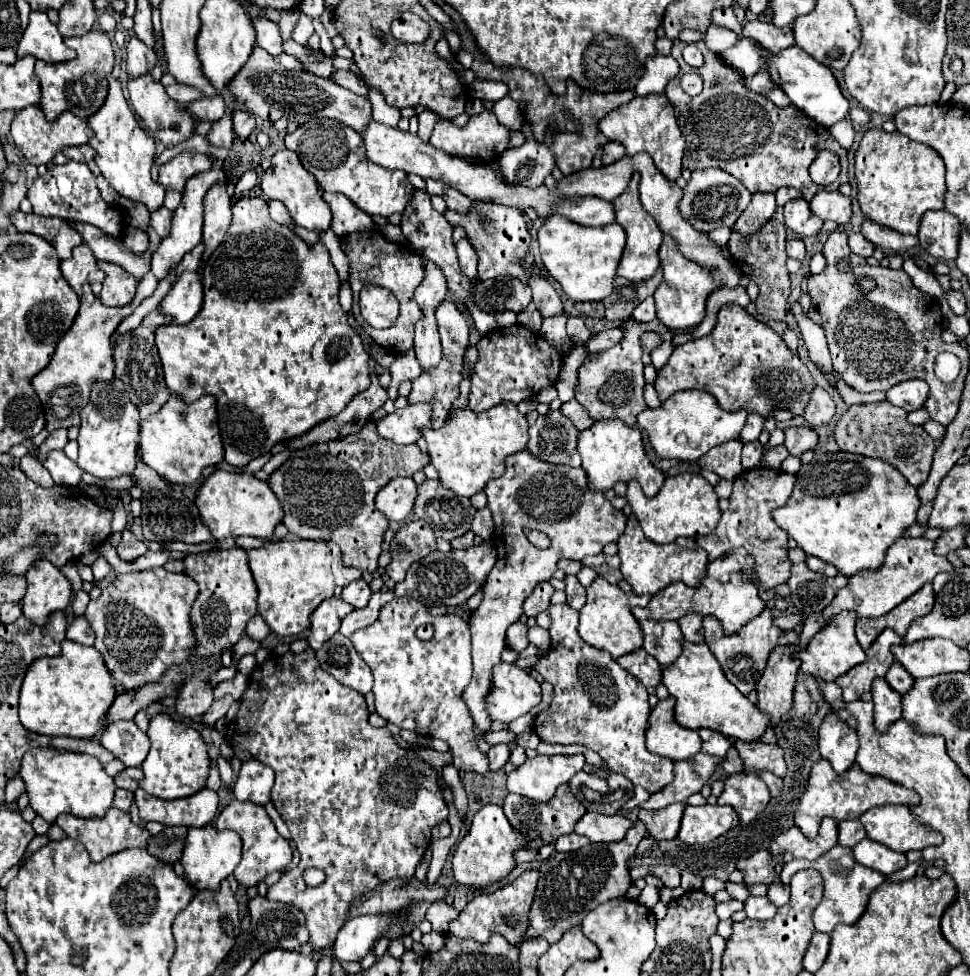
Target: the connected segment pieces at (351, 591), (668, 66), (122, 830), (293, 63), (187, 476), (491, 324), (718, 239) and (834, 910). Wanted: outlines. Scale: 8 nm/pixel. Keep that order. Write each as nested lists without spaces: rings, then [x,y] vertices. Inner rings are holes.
[[[362,578],[350,582],[350,584],[342,590],[342,600],[348,602],[348,604],[352,604],[354,608],[364,608],[364,606],[368,604],[370,596],[372,596],[372,590],[370,590],[368,582],[362,580]]]
[[[652,56],[646,60],[644,76],[636,84],[636,94],[662,94],[666,84],[678,74],[678,62],[672,56]]]
[[[110,808],[110,812],[106,812],[106,816],[94,818],[94,820],[82,820],[82,818],[76,818],[76,816],[62,814],[62,816],[58,816],[56,824],[66,832],[68,838],[74,838],[74,840],[78,840],[86,846],[92,862],[100,862],[106,856],[110,856],[114,852],[120,852],[120,850],[126,850],[126,848],[146,848],[148,838],[150,838],[150,832],[146,828],[132,824],[130,814],[122,812],[118,808]]]
[[[280,54],[276,60],[278,60],[282,66],[286,66],[286,69],[288,70],[302,70],[306,68],[304,62],[302,62],[300,59],[296,60],[294,56],[286,56],[286,54]]]
[[[170,392],[170,400],[156,414],[142,422],[140,458],[146,466],[180,486],[194,484],[202,476],[204,466],[222,462],[224,448],[218,430],[214,396],[202,396],[196,402],[184,402],[178,394]]]
[[[468,300],[464,305],[472,314],[474,324],[482,336],[498,330],[498,324],[494,316],[482,311],[472,300]]]
[[[720,227],[717,228],[716,230],[710,231],[708,233],[708,238],[716,245],[723,247],[728,243],[730,233],[731,231],[729,228]]]
[[[838,844],[814,862],[792,860],[792,862],[784,864],[784,868],[780,872],[782,884],[788,884],[792,874],[796,874],[798,870],[808,870],[808,868],[818,870],[824,878],[824,898],[814,912],[814,926],[816,926],[818,932],[826,932],[826,934],[830,934],[836,924],[856,924],[858,918],[862,916],[862,912],[866,910],[870,894],[884,882],[884,876],[880,872],[874,872],[874,870],[856,862],[856,858],[852,854],[852,848],[842,848]]]

